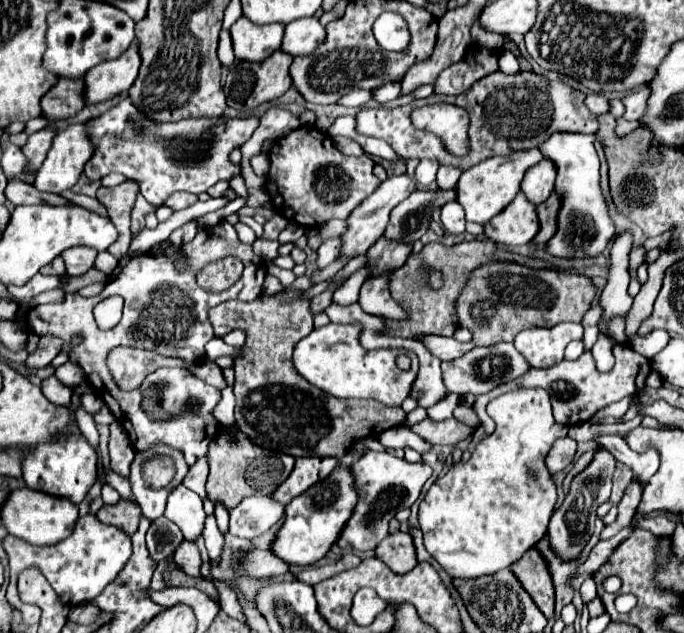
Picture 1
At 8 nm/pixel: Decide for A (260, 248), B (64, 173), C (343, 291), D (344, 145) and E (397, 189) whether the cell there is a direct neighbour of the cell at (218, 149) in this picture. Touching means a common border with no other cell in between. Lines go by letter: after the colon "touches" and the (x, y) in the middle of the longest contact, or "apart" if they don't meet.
A: apart
B: touches (92, 145)
C: apart
D: apart
E: apart

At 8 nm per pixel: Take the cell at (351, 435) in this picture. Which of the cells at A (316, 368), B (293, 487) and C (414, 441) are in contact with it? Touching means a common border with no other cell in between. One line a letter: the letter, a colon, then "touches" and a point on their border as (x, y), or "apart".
A: touches (324, 391)
B: touches (317, 456)
C: touches (386, 429)

